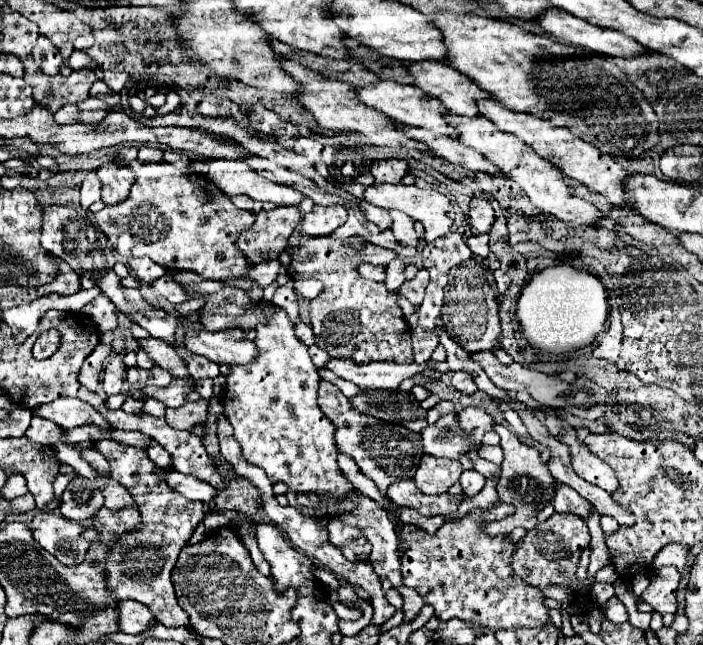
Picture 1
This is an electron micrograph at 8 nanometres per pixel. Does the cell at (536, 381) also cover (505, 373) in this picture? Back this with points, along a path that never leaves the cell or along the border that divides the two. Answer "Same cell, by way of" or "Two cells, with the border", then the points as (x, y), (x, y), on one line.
Same cell, by way of (521, 377)

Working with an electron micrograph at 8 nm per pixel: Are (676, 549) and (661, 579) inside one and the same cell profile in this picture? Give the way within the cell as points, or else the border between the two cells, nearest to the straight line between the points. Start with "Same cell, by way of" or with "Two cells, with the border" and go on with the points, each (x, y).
Two cells, with the border (654, 570), (659, 570), (663, 567), (676, 567), (678, 569), (678, 572), (681, 573)

